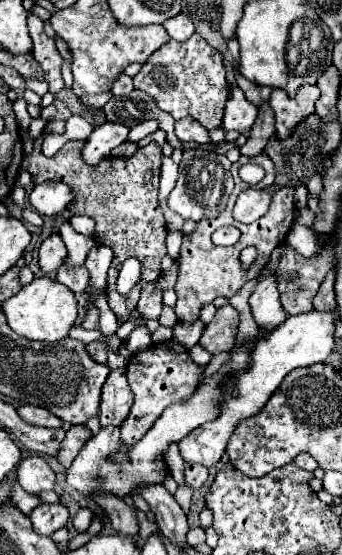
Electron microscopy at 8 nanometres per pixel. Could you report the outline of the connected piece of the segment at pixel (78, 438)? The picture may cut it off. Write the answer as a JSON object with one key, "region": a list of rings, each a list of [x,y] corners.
{"region":[[[78,425],[72,427],[72,429],[66,433],[64,441],[60,443],[60,449],[58,449],[58,455],[56,455],[56,459],[60,461],[60,465],[70,467],[70,465],[72,465],[72,459],[78,455],[80,447],[82,447],[90,437],[92,437],[92,433],[88,431],[88,427],[78,427]]]}

